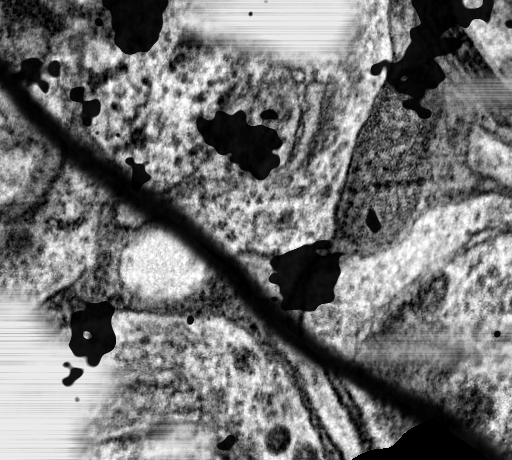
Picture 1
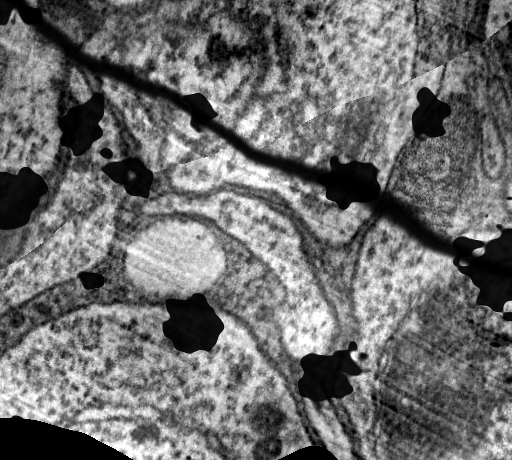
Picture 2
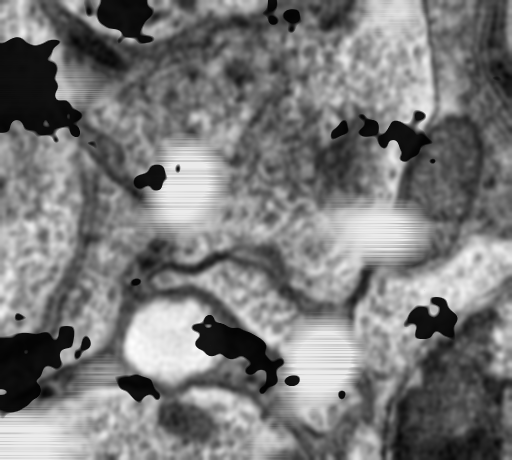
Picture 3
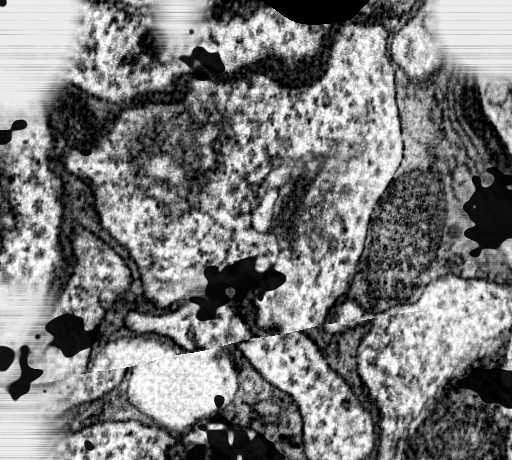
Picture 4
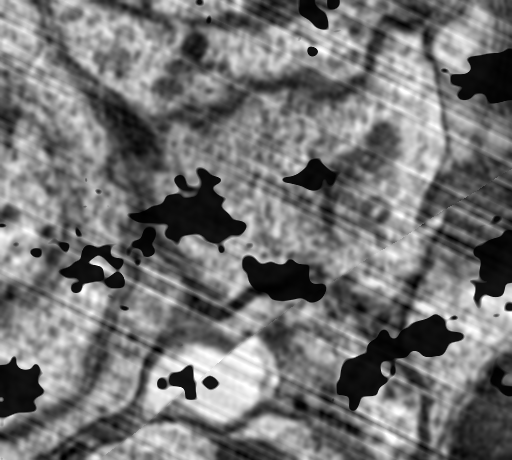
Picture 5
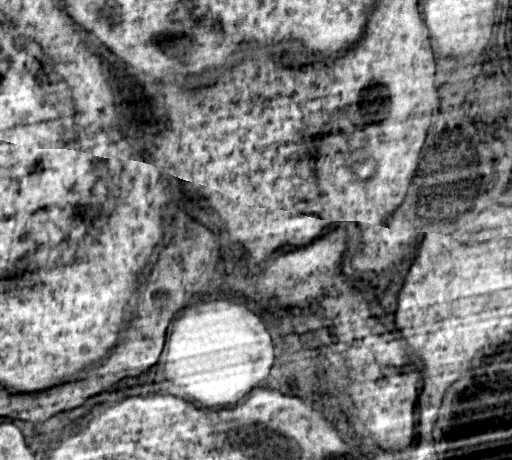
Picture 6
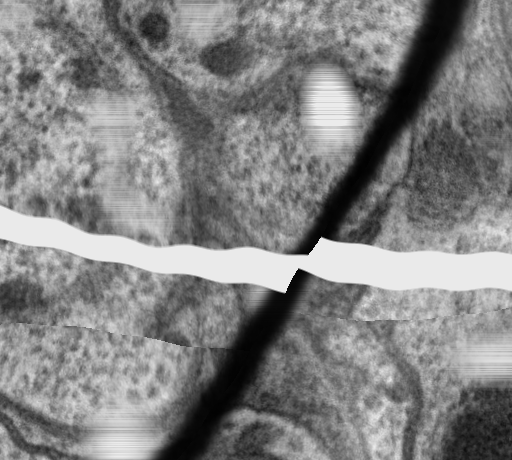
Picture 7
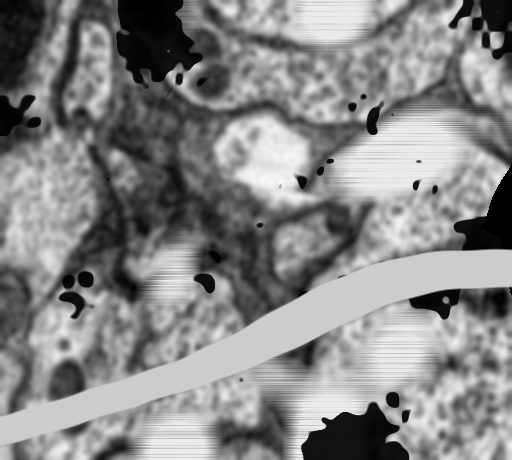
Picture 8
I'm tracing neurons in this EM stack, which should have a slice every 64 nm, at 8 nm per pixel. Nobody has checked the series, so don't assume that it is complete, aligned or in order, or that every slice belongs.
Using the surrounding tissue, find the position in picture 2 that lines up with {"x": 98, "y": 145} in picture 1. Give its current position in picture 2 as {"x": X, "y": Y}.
{"x": 141, "y": 101}

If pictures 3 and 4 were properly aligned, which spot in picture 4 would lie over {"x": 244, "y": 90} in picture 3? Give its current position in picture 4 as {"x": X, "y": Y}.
{"x": 209, "y": 137}

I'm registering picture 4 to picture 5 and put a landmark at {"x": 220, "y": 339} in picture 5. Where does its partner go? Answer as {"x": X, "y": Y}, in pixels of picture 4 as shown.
{"x": 166, "y": 334}

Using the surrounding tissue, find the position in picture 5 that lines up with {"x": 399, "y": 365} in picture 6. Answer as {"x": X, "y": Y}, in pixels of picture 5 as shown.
{"x": 406, "y": 383}

